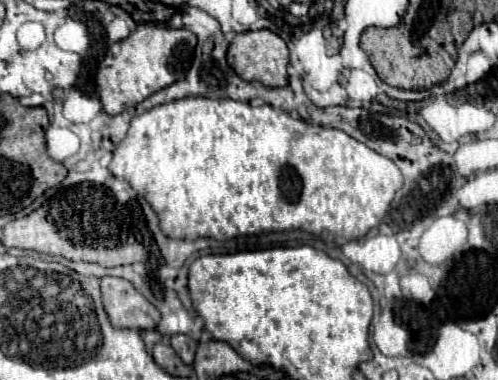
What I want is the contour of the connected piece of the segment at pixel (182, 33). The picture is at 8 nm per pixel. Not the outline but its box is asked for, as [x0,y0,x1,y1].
[97,22,197,116]

